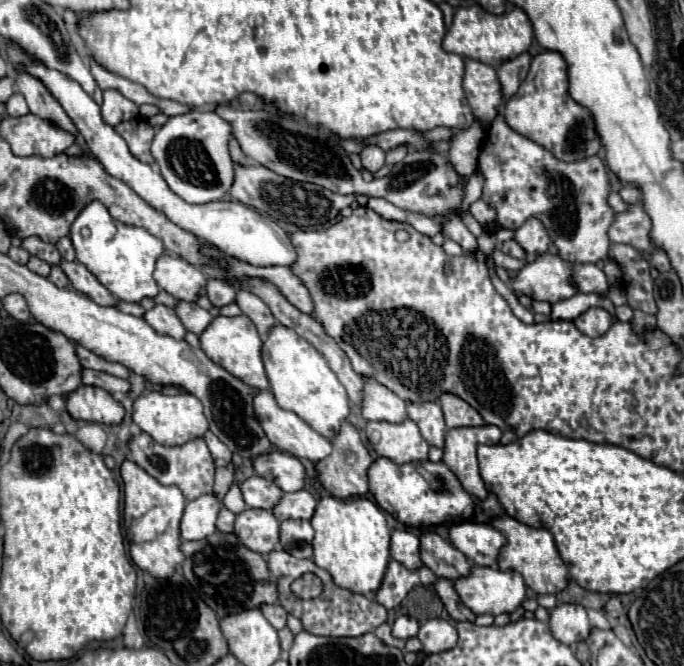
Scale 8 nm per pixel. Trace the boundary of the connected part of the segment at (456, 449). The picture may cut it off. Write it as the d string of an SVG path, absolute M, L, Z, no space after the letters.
M494 425L482 427L460 427L446 433L444 463L460 479L462 487L476 499L484 501L488 497L486 485L478 473L478 445L500 445L502 431Z

